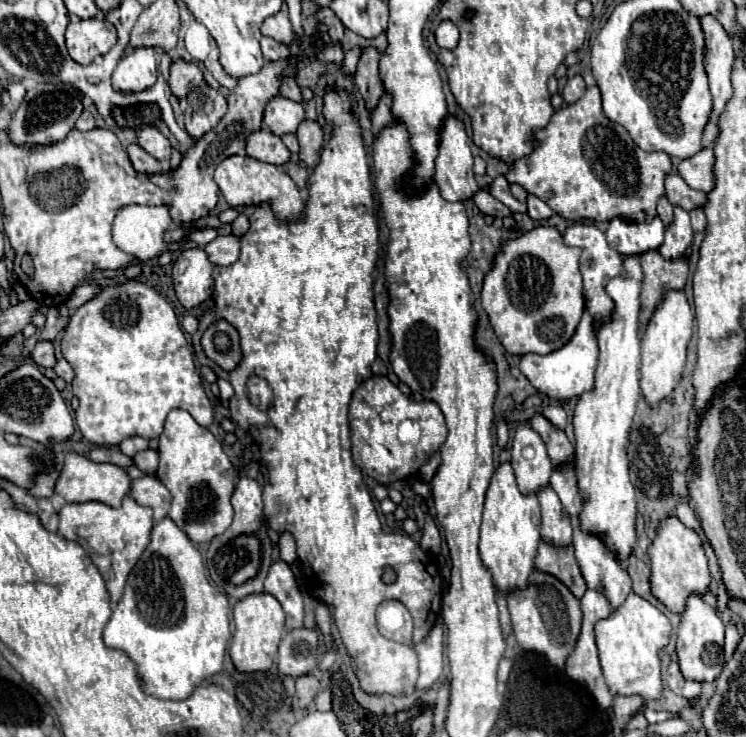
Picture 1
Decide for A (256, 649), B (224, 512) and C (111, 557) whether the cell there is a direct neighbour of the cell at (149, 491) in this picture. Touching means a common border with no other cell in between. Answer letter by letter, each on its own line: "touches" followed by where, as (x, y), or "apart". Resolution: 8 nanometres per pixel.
A: apart
B: touches (168, 490)
C: touches (143, 505)

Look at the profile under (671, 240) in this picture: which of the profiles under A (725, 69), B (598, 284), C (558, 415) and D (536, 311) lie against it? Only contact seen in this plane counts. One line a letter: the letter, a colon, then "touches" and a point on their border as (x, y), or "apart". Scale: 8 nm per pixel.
A: apart
B: apart
C: apart
D: apart

